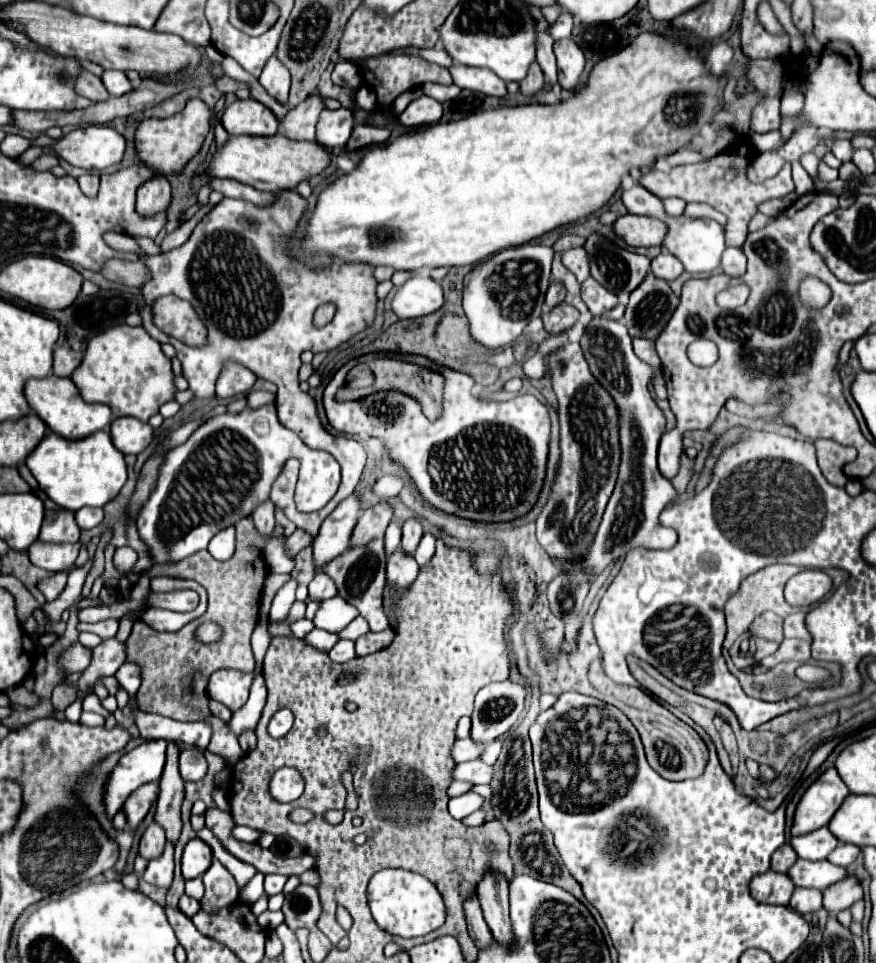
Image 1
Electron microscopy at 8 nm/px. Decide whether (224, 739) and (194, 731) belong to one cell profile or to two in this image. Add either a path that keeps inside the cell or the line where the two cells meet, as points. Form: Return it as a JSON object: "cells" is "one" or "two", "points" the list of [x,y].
{"cells":"two","points":[[203,720],[205,723],[207,723],[207,725],[210,725],[212,731],[212,737],[209,746],[207,747],[207,750]]}

